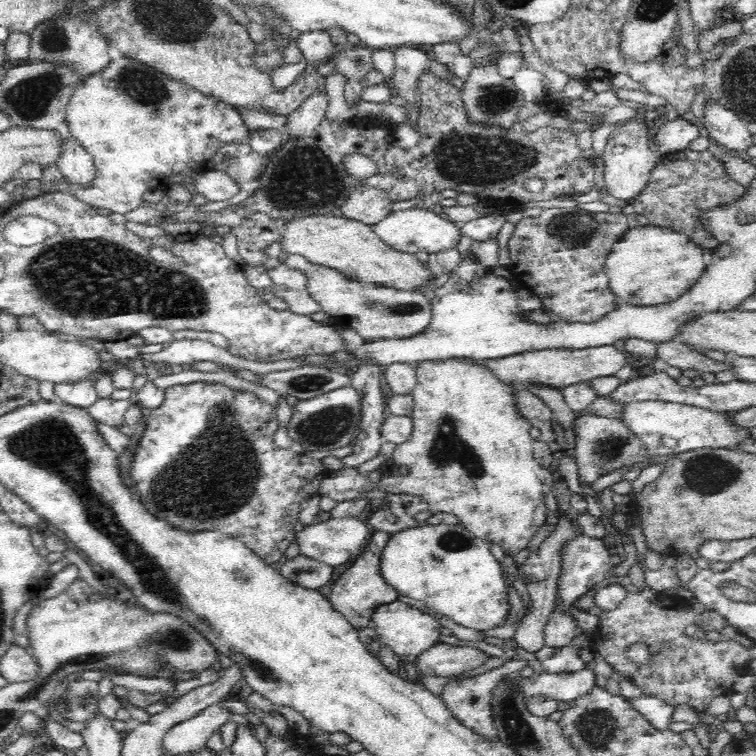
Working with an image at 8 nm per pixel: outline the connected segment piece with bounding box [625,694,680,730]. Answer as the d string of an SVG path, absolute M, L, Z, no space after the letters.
M642 694L638 698L625 698L625 701L658 730L668 730L674 722L678 709L664 699L654 695Z

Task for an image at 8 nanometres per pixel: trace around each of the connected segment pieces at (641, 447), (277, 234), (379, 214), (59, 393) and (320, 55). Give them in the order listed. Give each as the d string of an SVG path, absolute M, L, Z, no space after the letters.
M586 414L576 417L571 428L575 435L572 457L582 484L590 486L612 470L630 467L647 458L646 445L618 419Z
M256 214L231 230L238 238L237 248L244 262L260 265L266 256L262 248L283 238L283 226L265 214Z
M364 186L348 198L341 211L348 220L373 227L392 212L391 204L379 190Z
M92 379L54 382L56 400L70 407L87 410L98 398Z
M326 29L302 32L298 38L298 48L307 62L321 64L328 61L337 49Z

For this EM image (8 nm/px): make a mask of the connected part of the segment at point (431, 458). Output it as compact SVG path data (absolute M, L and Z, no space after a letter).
M449 361L444 363L421 363L416 364L418 366L417 370L417 384L413 390L413 406L412 412L410 412L410 417L412 418L413 428L408 438L401 443L398 443L394 452L393 459L400 466L406 466L409 468L409 473L407 476L390 476L389 473L384 472L381 475L370 475L363 476L358 472L357 468L354 470L342 470L341 468L337 471L331 471L328 477L322 482L319 489L320 498L332 498L337 502L348 502L355 501L356 499L363 498L364 494L374 490L382 490L386 493L406 493L416 497L422 498L426 504L429 504L428 514L450 514L450 516L456 516L456 524L460 528L465 528L469 533L472 533L476 538L482 539L487 542L489 546L498 546L500 550L504 550L506 556L516 556L518 552L522 552L524 548L530 544L530 540L546 526L548 522L548 508L544 500L546 496L550 496L555 490L554 478L551 472L545 466L542 466L533 457L533 442L534 438L530 437L529 430L530 427L528 423L524 423L516 411L513 410L513 398L511 397L511 392L514 390L504 389L489 373L480 369L480 367L474 367L474 365L460 365L458 361Z

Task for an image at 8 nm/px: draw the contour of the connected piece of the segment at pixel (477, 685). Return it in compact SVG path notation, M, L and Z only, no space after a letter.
M514 656L502 663L498 668L487 670L483 674L448 678L448 680L444 682L444 686L442 686L442 694L440 697L448 709L450 709L450 713L462 721L464 725L476 729L478 733L486 733L492 735L492 737L497 737L497 730L492 724L491 708L489 705L491 688L497 679L503 677L506 673L518 674L523 668L526 668L526 666L530 666L528 660L522 660L522 658Z

